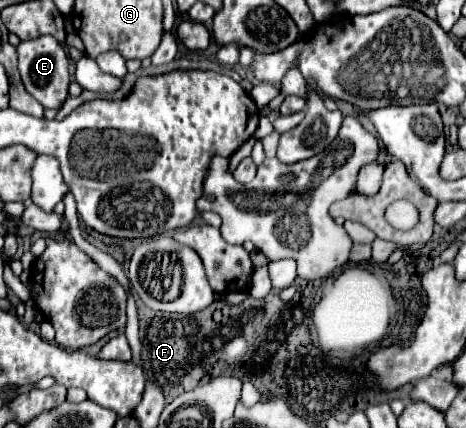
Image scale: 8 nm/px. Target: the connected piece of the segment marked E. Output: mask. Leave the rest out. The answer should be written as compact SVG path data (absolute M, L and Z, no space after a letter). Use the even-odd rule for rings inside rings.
M41 36L35 40L21 42L17 46L19 54L19 72L27 92L43 106L43 108L61 108L69 96L69 56L63 46L53 36Z

